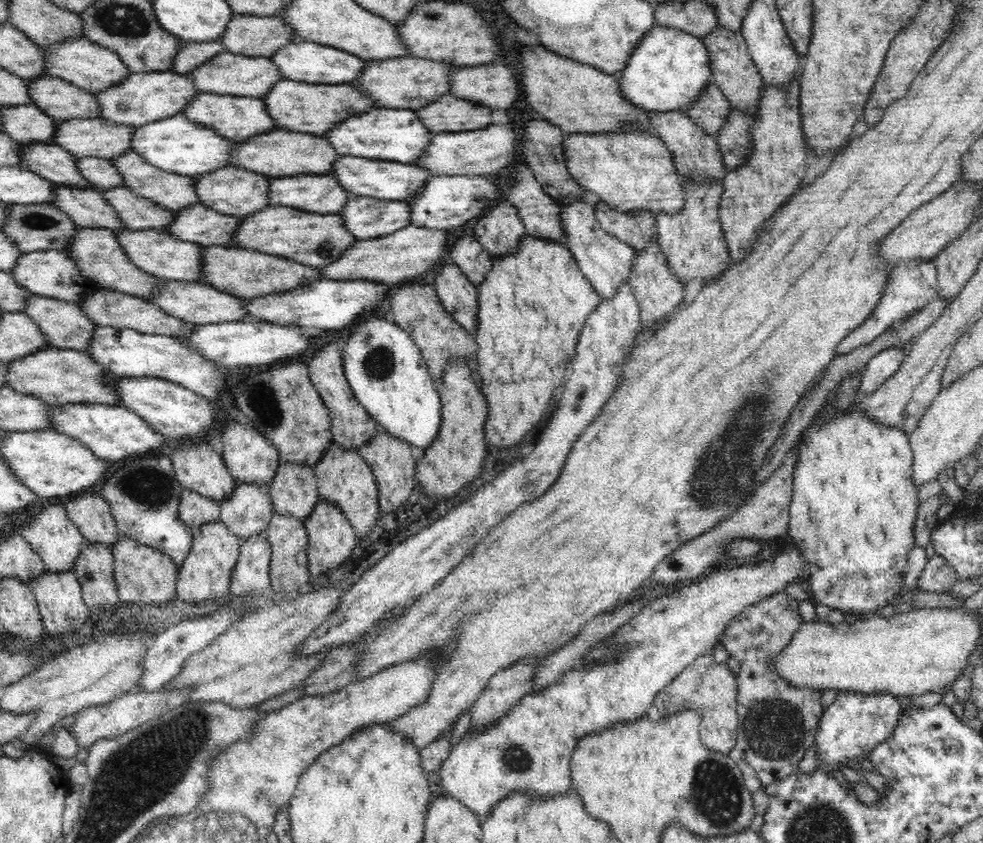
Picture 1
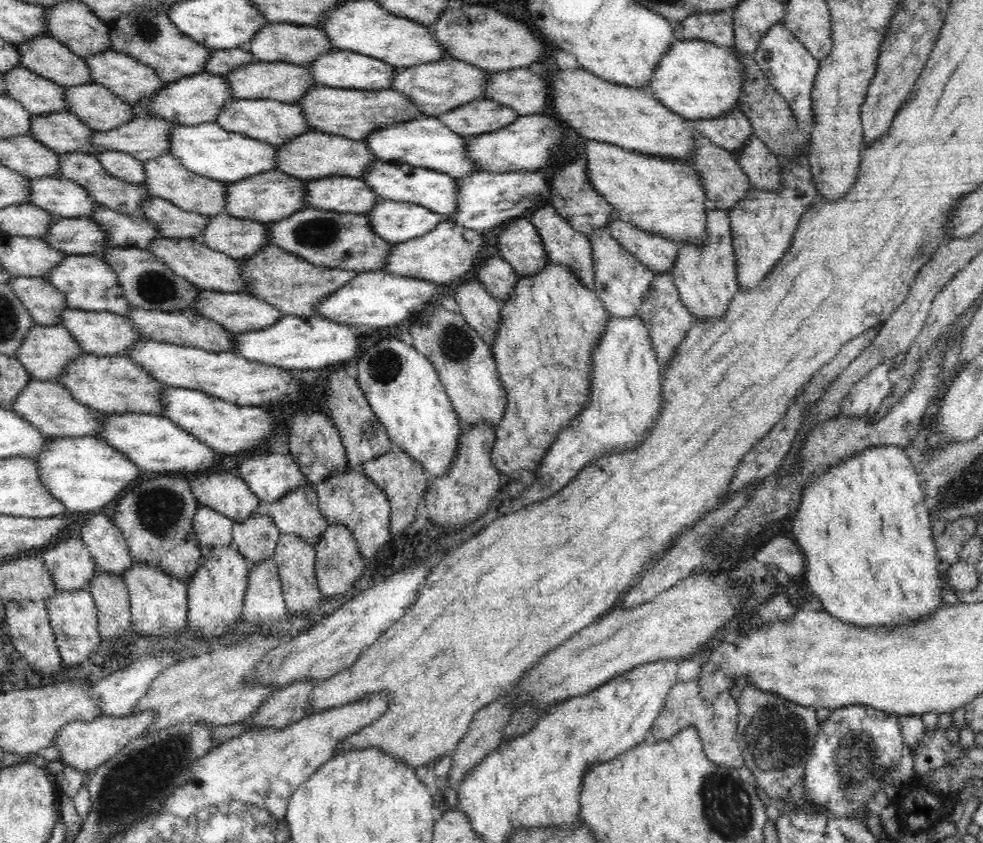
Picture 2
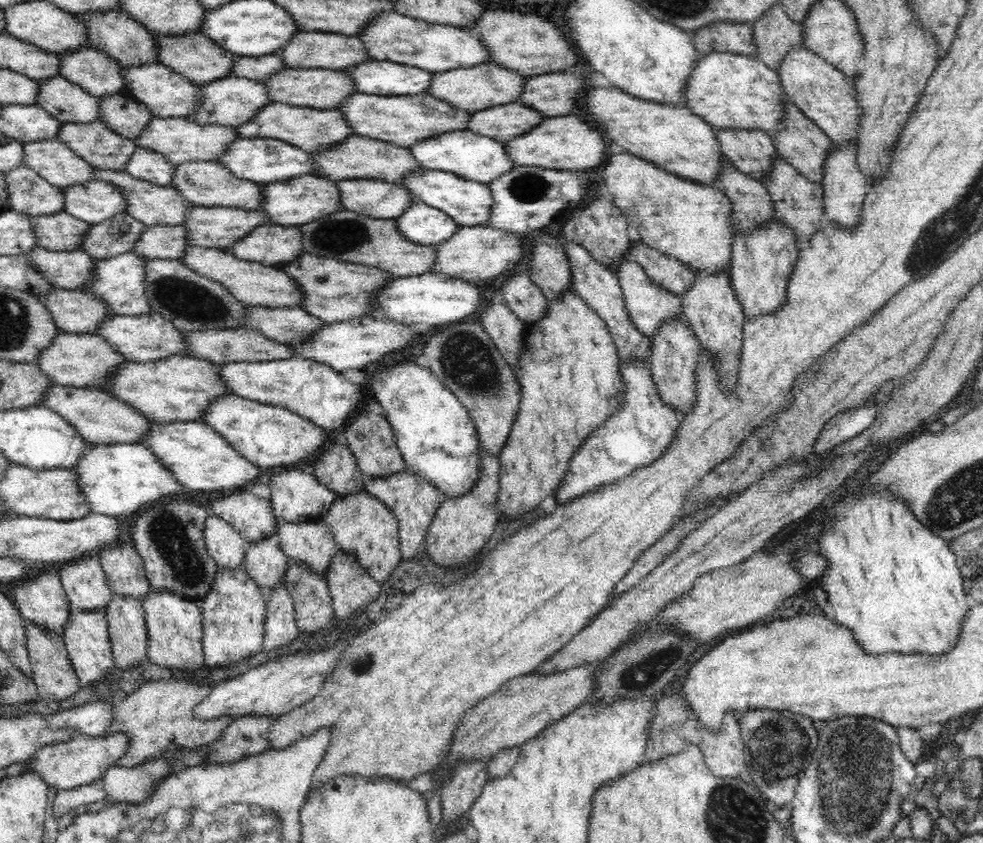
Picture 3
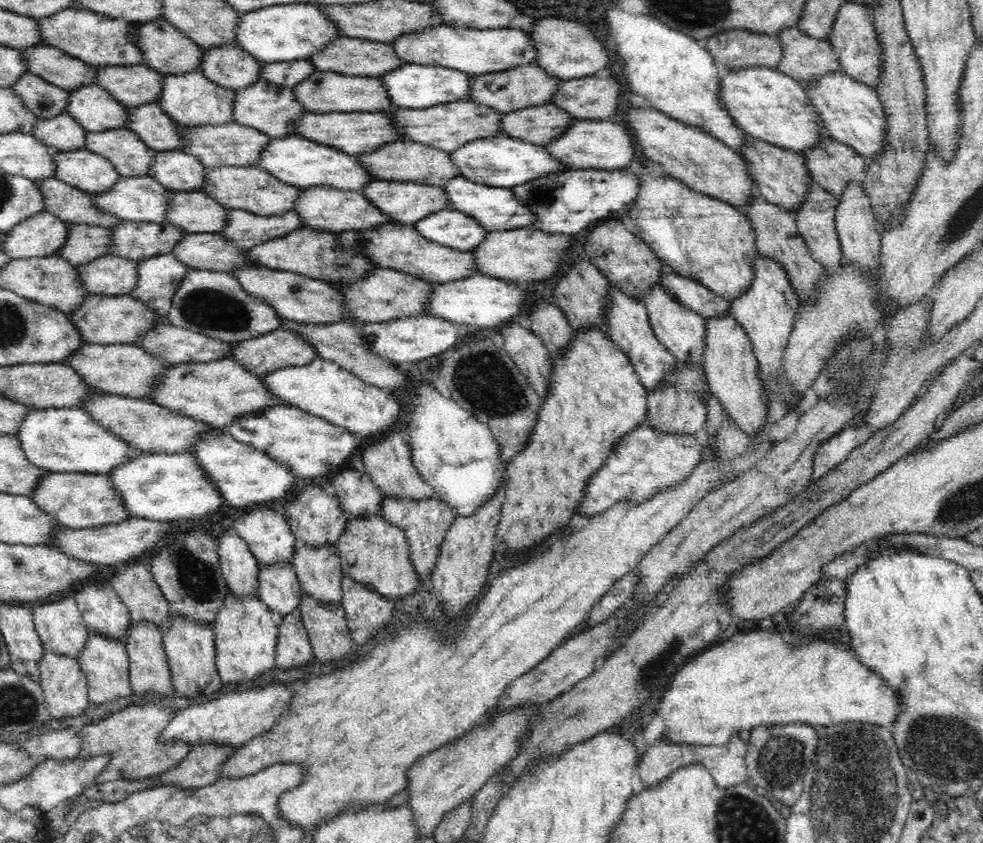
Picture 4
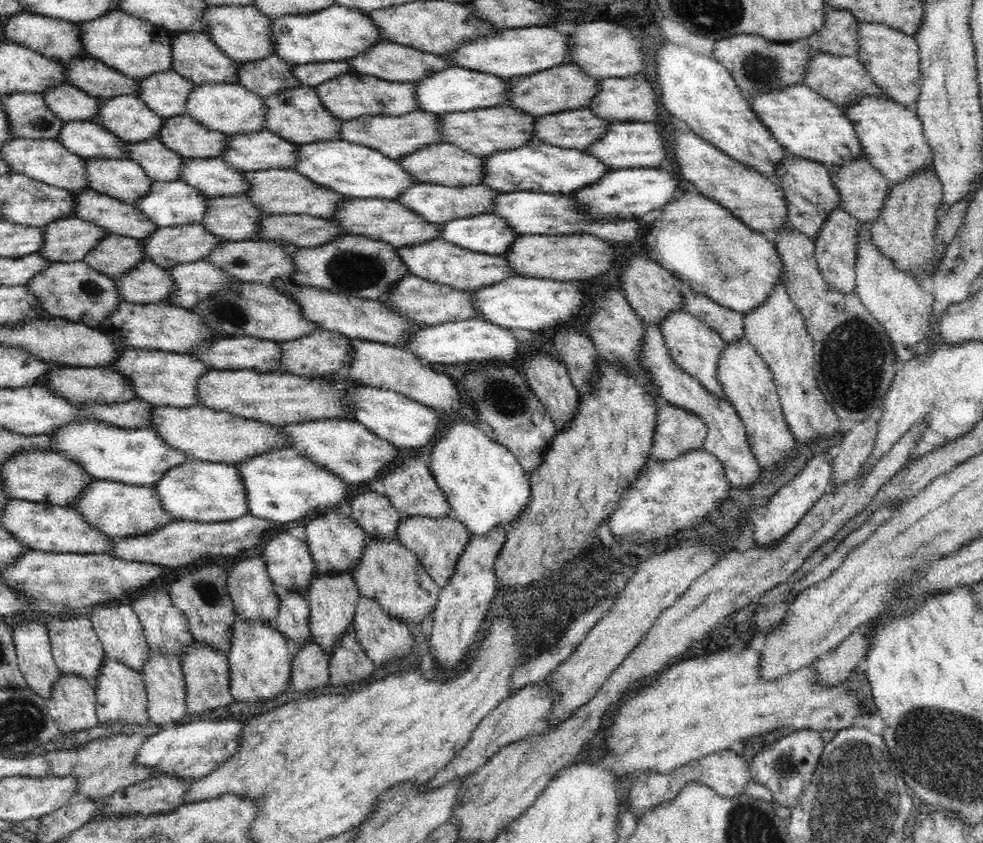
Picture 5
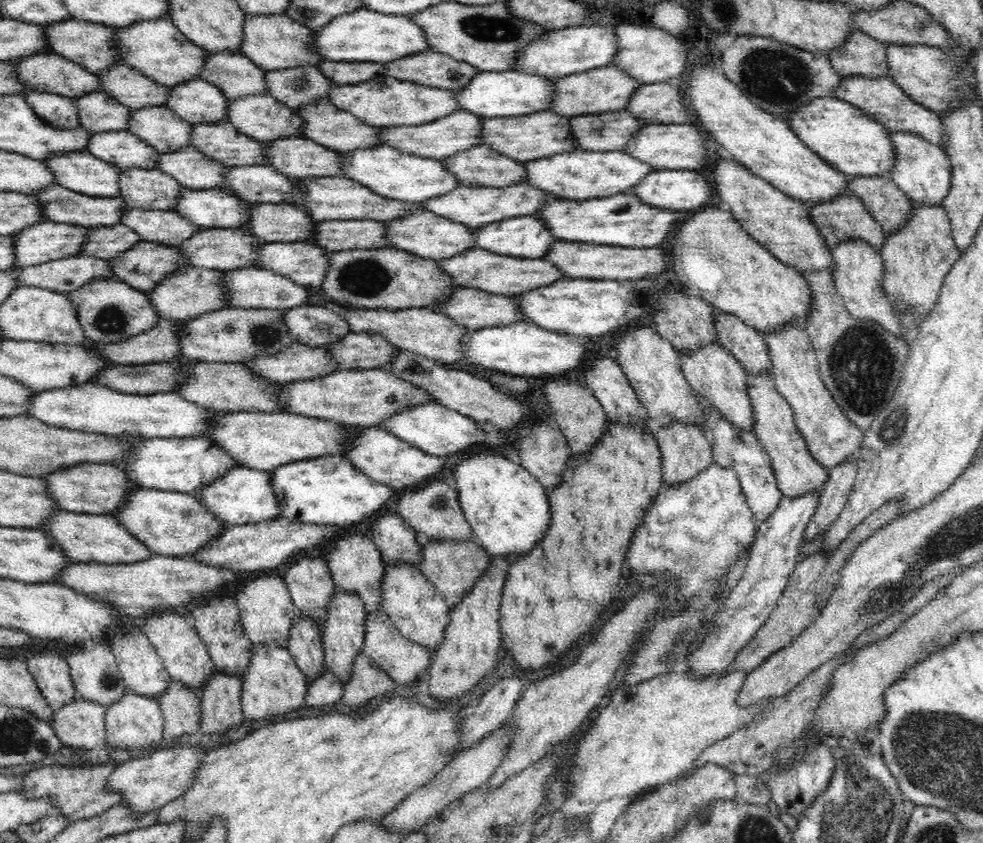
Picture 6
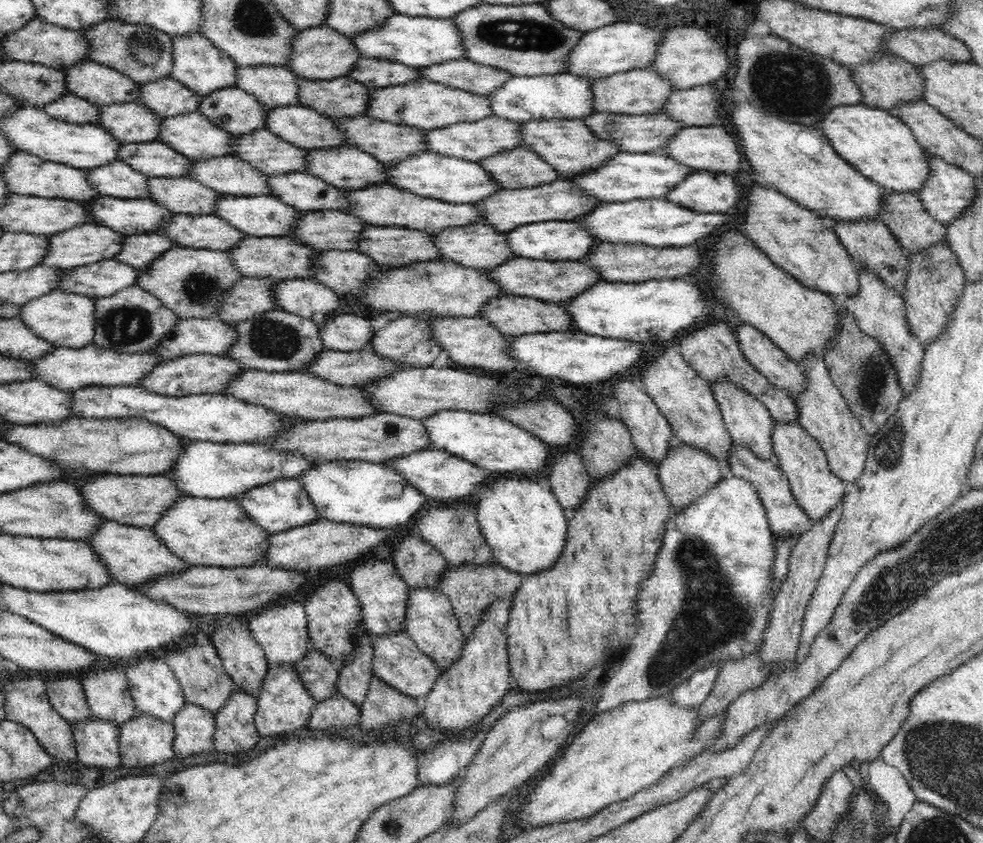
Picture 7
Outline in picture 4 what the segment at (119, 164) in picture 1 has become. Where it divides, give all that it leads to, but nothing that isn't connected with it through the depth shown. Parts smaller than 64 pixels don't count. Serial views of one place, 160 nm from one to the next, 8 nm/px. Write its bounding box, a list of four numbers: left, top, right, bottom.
[200,167,300,216]

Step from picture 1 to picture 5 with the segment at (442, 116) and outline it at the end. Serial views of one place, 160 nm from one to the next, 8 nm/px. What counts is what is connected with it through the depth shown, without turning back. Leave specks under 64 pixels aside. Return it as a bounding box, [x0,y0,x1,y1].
[533,108,610,150]

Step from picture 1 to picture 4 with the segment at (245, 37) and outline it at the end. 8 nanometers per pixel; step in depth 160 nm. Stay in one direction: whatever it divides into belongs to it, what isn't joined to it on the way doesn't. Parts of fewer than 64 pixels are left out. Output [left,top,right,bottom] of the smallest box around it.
[309,36,404,78]

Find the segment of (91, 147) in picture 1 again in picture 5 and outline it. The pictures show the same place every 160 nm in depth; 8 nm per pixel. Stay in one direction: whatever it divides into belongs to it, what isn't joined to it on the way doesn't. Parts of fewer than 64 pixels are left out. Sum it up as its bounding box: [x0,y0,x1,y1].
[220,130,298,171]

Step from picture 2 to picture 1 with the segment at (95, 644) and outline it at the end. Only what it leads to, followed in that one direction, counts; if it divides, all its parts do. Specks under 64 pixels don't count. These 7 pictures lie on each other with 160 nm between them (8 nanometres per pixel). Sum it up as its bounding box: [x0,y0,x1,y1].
[28,569,89,637]

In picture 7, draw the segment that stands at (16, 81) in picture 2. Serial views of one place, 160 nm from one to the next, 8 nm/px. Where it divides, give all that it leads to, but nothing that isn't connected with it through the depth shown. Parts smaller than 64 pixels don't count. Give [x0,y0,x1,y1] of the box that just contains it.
[159,111,236,160]

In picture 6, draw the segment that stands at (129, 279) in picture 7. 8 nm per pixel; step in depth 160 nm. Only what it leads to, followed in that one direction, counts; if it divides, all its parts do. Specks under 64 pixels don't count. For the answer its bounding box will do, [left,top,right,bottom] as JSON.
[11,254,116,293]

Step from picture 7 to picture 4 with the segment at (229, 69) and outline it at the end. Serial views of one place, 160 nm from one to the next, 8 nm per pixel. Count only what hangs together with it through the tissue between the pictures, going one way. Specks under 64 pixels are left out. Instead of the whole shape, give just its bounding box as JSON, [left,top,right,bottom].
[38,8,143,66]

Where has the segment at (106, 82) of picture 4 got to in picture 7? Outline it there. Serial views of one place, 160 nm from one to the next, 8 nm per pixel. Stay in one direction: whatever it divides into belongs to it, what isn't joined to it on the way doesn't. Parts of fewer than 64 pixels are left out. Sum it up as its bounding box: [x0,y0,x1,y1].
[198,87,267,135]

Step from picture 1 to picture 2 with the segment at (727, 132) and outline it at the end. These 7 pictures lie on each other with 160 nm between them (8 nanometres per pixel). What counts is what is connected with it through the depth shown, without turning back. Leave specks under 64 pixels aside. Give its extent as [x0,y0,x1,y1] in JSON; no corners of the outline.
[736,135,782,190]

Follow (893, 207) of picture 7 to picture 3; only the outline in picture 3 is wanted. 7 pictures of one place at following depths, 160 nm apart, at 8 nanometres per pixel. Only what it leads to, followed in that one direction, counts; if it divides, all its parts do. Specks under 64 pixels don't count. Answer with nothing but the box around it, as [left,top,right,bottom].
[773,103,834,183]

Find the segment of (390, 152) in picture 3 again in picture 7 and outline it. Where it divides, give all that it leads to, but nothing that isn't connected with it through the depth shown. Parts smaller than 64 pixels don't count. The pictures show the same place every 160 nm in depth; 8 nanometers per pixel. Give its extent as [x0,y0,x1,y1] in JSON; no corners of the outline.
[479,146,560,189]

